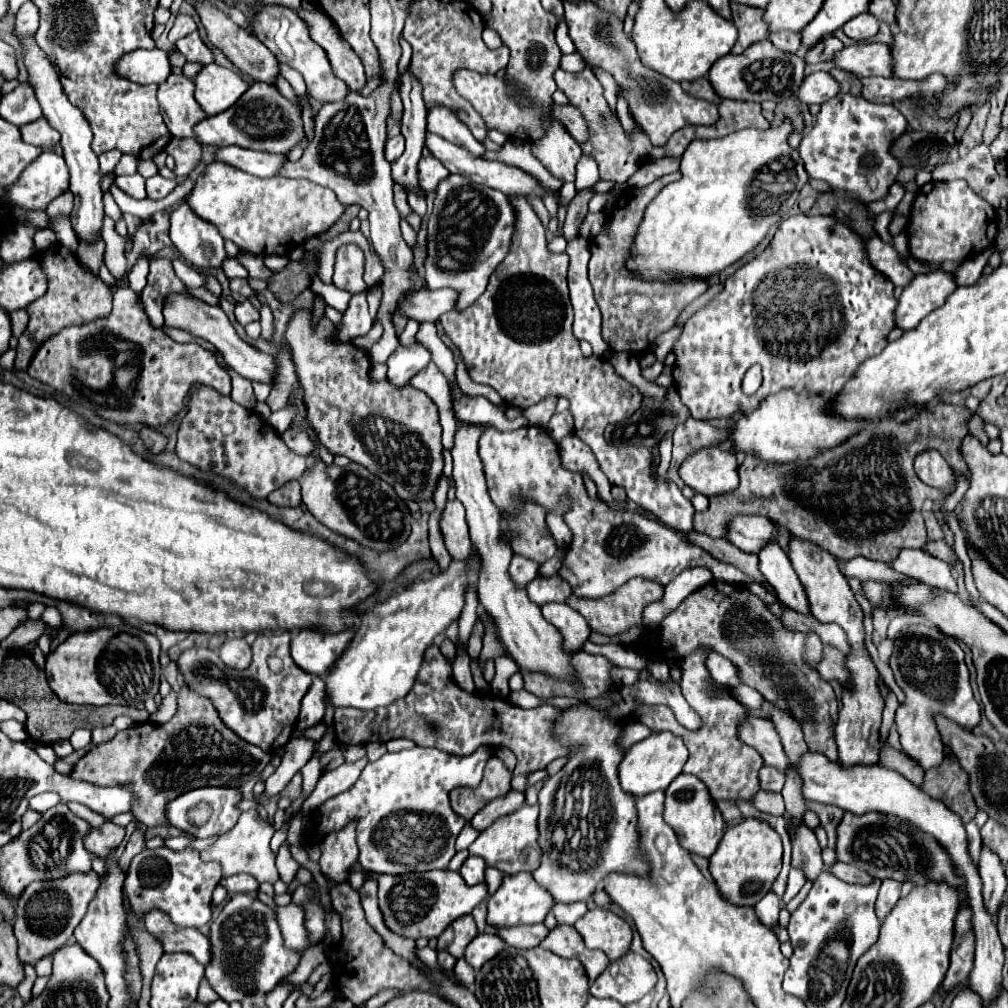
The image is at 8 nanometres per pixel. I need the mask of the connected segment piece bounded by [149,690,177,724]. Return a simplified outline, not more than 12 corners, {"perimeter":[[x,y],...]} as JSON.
{"perimeter":[[172,690],[158,710],[149,716],[152,723],[164,724],[177,711],[177,693]]}

